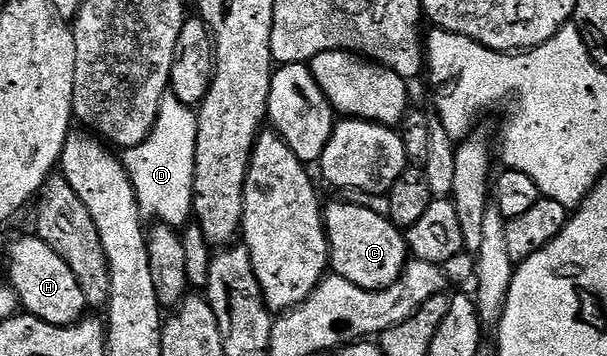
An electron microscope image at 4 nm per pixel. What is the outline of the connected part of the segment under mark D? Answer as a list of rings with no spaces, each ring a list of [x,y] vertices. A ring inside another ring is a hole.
[[[173,99],[160,103],[155,124],[141,145],[126,148],[121,162],[135,190],[140,216],[156,224],[174,229],[188,226],[193,215],[193,177],[195,176],[195,150],[199,116],[188,104]]]

